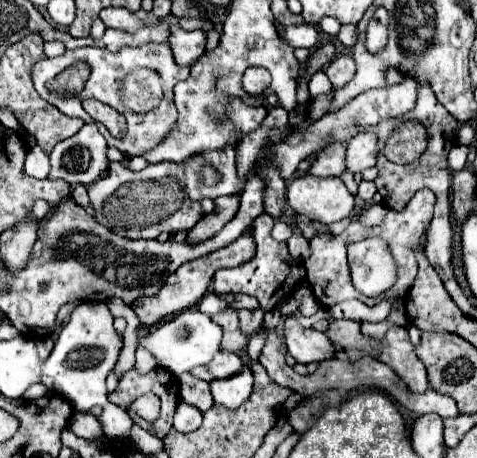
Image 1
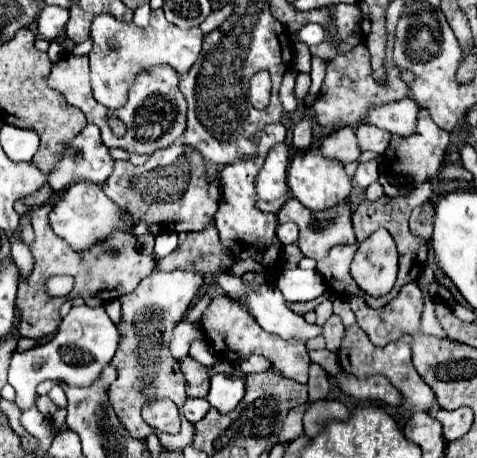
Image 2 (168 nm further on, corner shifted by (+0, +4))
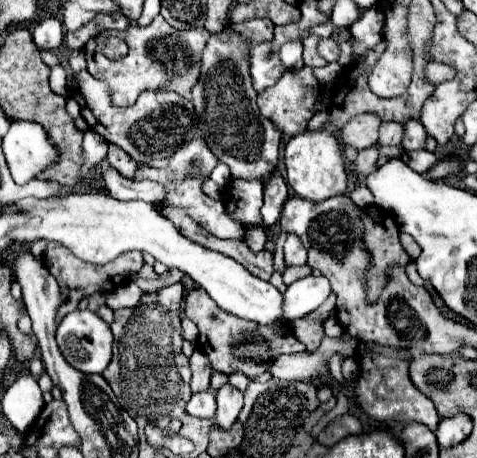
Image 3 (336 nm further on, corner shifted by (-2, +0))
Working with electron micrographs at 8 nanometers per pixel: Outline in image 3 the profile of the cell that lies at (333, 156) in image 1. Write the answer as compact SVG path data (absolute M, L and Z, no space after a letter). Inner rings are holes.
M359 114L351 118L341 128L341 144L351 146L355 150L365 150L377 144L377 126L381 124L379 118L373 118L373 114Z

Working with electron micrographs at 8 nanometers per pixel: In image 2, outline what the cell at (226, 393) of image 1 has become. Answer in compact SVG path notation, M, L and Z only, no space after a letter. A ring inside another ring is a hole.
M213 374L211 376L211 388L209 388L207 400L215 410L223 414L235 410L243 394L245 394L245 380L241 376L237 374Z

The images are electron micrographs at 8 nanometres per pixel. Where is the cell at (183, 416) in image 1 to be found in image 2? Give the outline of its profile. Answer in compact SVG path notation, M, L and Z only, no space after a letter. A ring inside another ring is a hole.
M189 398L187 402L185 402L185 406L183 406L183 414L185 414L185 418L189 420L189 422L199 422L207 412L209 412L209 408L211 408L211 404L205 400L205 398Z

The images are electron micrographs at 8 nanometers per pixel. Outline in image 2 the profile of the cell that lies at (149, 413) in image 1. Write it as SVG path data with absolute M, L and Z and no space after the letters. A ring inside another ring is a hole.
M151 400L143 406L143 420L155 430L177 434L181 430L181 416L179 408L171 400Z

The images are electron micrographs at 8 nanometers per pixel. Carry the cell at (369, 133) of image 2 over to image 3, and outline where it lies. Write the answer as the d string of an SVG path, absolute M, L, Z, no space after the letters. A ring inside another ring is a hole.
M383 122L379 128L379 146L397 146L401 142L401 124Z

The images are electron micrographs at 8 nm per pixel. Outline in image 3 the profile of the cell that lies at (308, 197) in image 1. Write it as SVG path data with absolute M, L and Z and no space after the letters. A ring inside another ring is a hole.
M309 130L291 138L285 146L287 184L297 196L309 202L323 202L327 198L347 192L347 174L343 166L343 152L337 138L327 130Z

